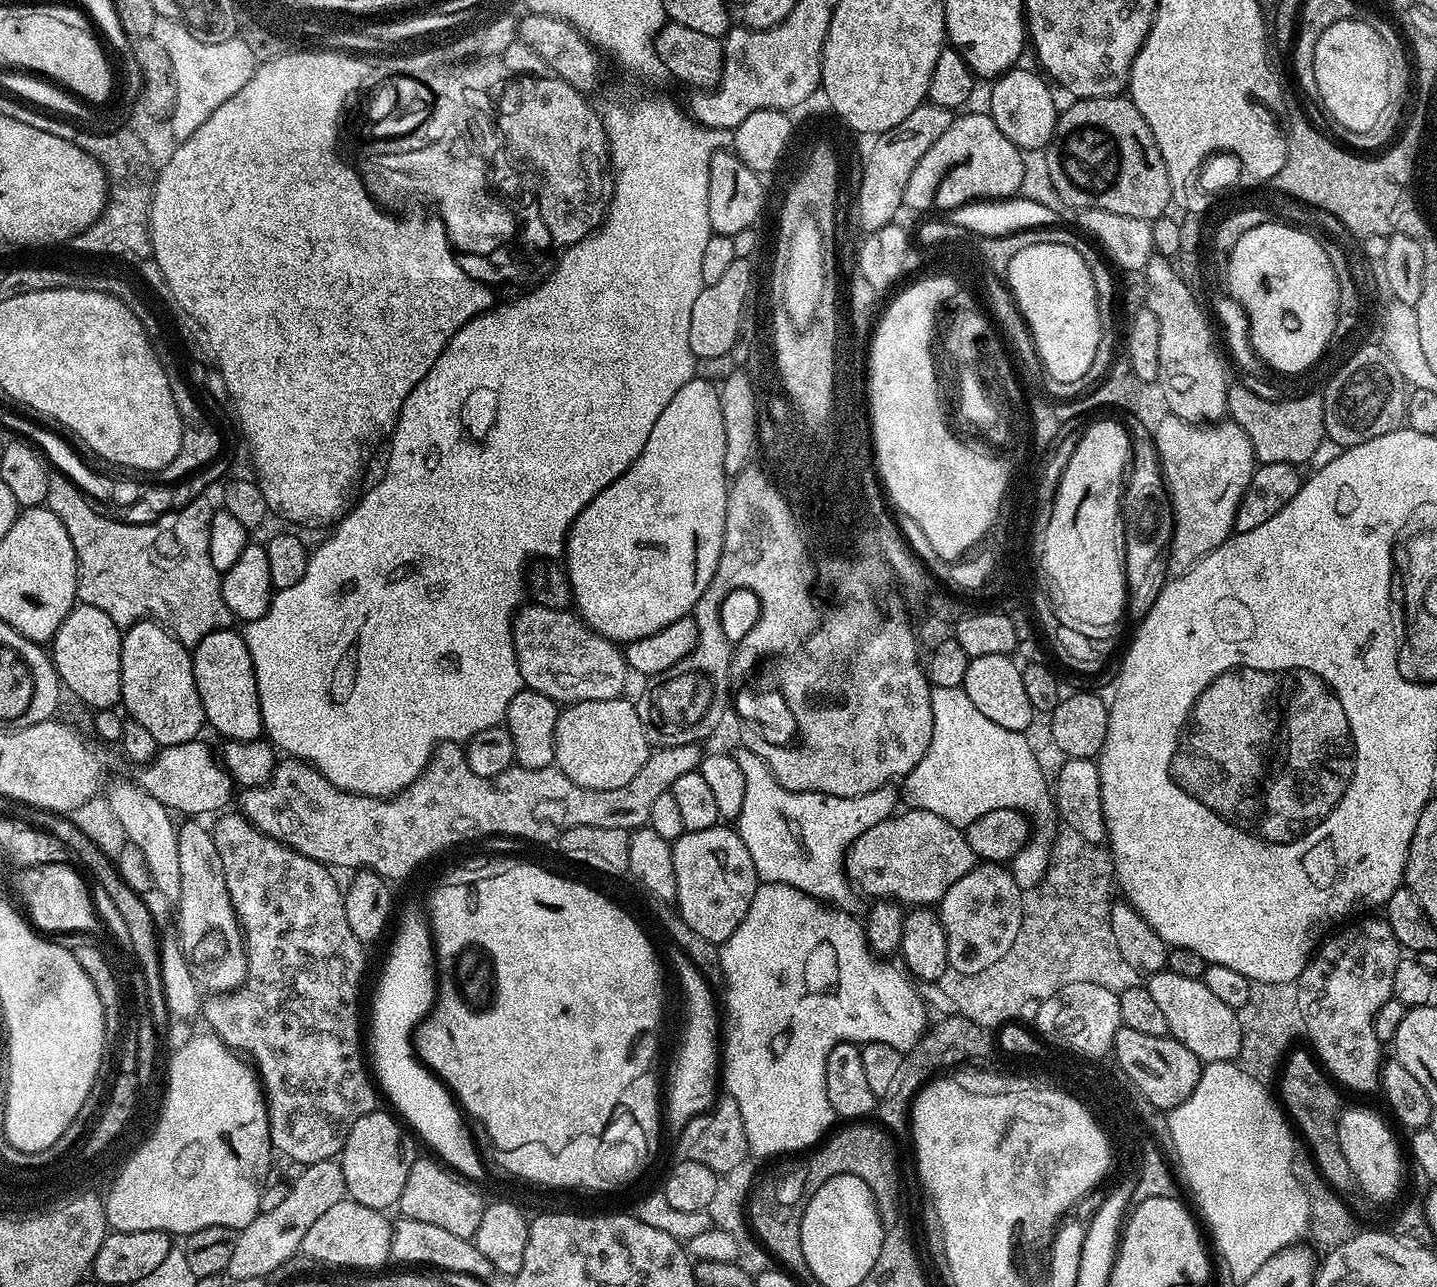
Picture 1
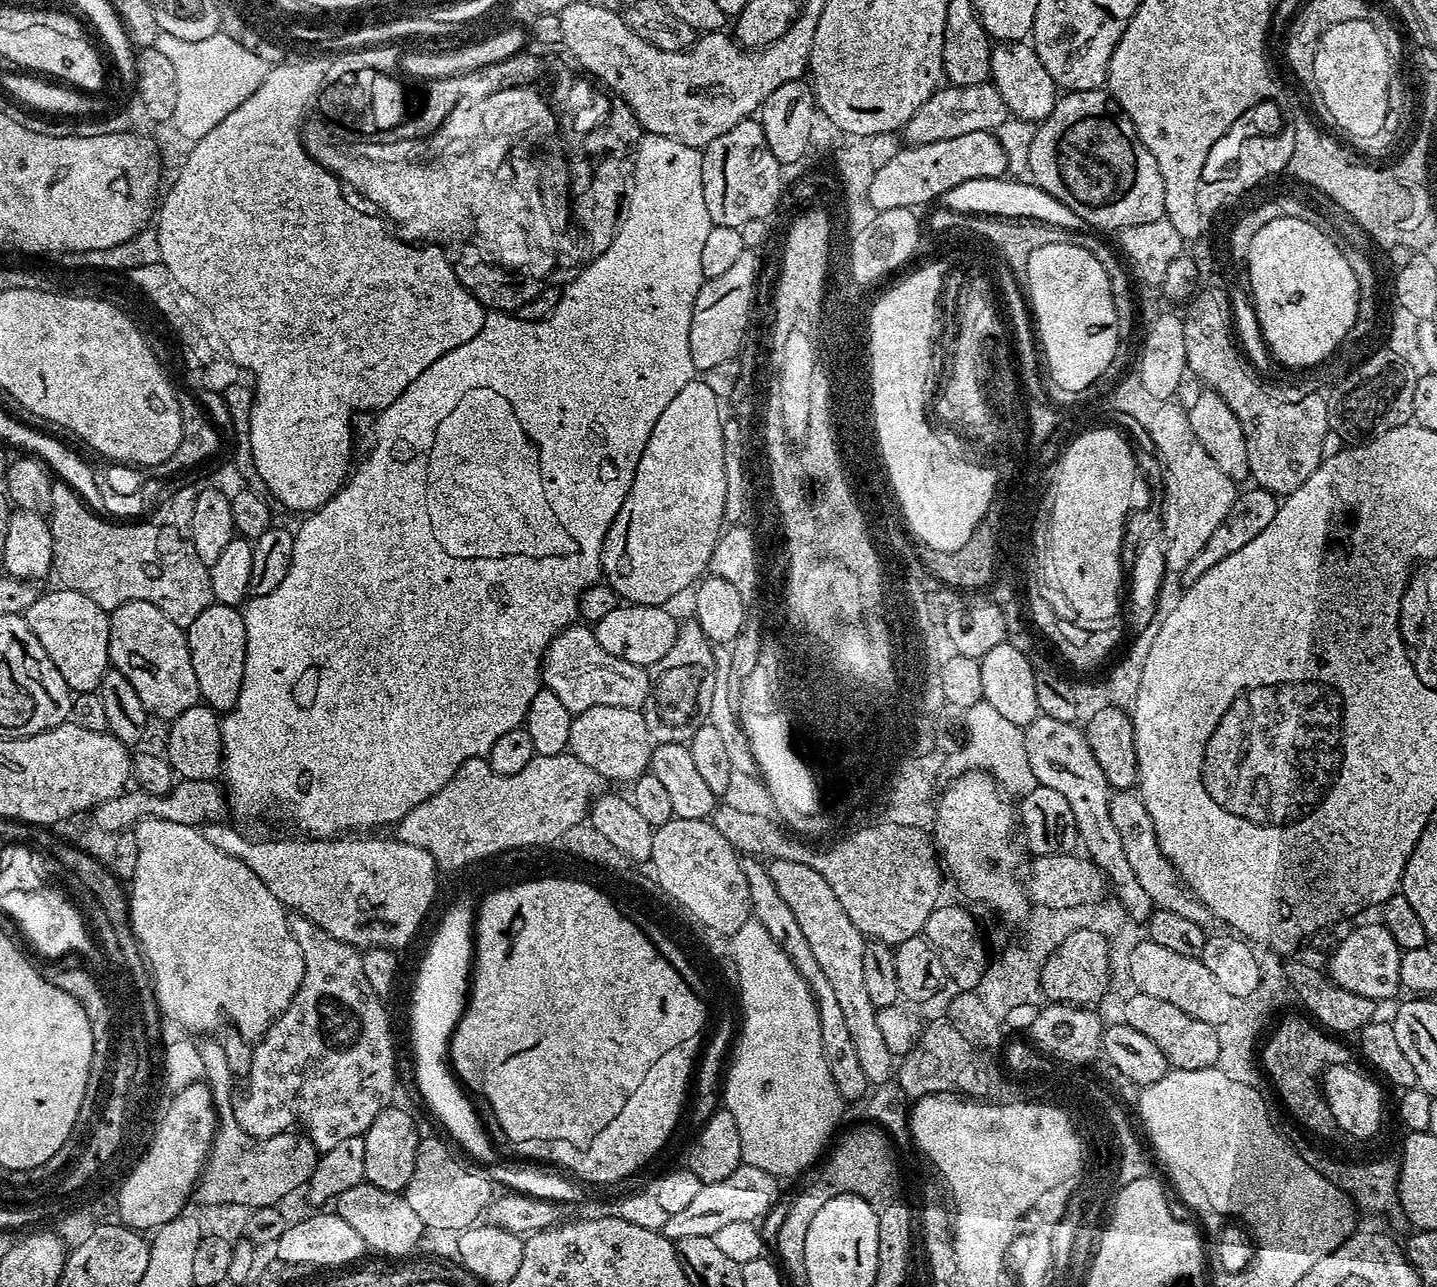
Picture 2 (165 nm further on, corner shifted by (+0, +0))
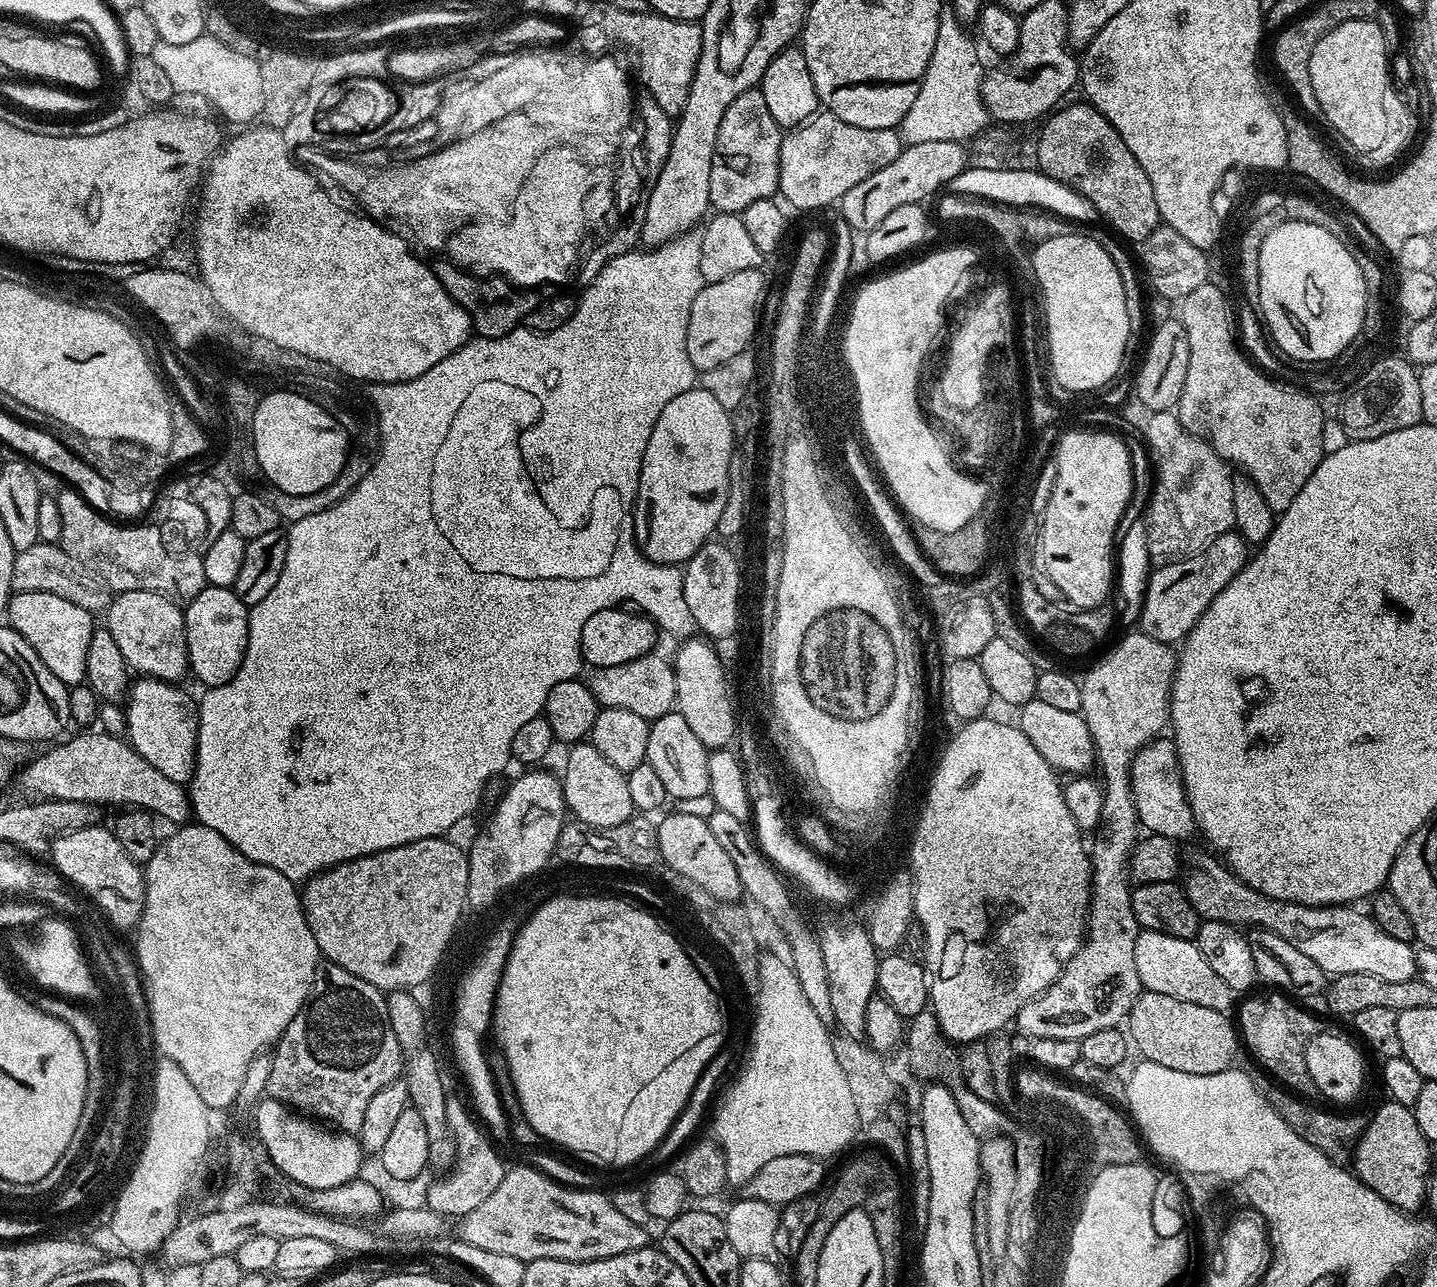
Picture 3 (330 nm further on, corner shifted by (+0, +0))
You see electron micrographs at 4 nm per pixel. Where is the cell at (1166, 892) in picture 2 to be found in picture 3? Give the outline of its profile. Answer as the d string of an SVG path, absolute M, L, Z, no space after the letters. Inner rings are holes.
M1192 852L1186 856L1186 864L1192 869L1182 876L1182 887L1190 906L1200 915L1201 921L1217 920L1234 924L1244 930L1270 930L1270 934L1278 934L1278 938L1286 938L1290 946L1295 946L1302 954L1307 954L1313 962L1322 966L1325 974L1341 976L1342 974L1374 974L1374 978L1386 978L1386 982L1406 982L1416 976L1416 948L1406 942L1398 942L1398 938L1390 938L1378 922L1372 920L1367 911L1359 912L1359 907L1346 904L1330 906L1306 906L1298 902L1286 902L1278 898L1270 898L1249 884L1243 884L1231 868L1225 866L1215 855L1207 856L1204 852Z

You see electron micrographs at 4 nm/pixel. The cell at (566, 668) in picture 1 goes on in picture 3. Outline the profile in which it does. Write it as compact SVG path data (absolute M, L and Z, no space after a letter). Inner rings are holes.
M649 654L642 658L634 658L634 662L629 664L623 664L622 666L606 666L605 668L592 668L590 674L592 677L587 677L586 683L589 690L594 694L594 698L600 703L601 708L621 708L622 710L631 710L633 714L642 714L642 718L654 721L658 718L662 718L668 712L673 711L676 702L676 669L671 659L663 660L662 657L656 656L657 654Z

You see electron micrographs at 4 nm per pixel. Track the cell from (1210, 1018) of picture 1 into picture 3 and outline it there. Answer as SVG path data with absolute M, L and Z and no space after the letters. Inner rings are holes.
M1140 931L1134 942L1134 962L1138 969L1140 987L1145 992L1166 994L1182 1002L1194 1002L1194 1006L1207 1006L1209 1010L1231 1013L1234 993L1222 978L1202 958L1195 940L1174 938L1161 932Z

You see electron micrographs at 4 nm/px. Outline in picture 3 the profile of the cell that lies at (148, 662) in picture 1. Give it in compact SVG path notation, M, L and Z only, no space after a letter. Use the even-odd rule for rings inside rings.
M150 590L121 592L106 609L106 627L122 650L129 669L144 678L180 682L189 675L184 608L173 597Z

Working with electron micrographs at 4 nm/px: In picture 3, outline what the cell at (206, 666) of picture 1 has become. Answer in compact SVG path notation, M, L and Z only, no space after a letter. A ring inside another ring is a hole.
M206 586L193 600L187 601L184 608L184 629L186 630L186 646L188 647L188 667L191 675L197 676L204 683L205 689L217 688L234 678L242 666L242 658L248 645L248 613L249 605L238 598L232 588L213 588Z

